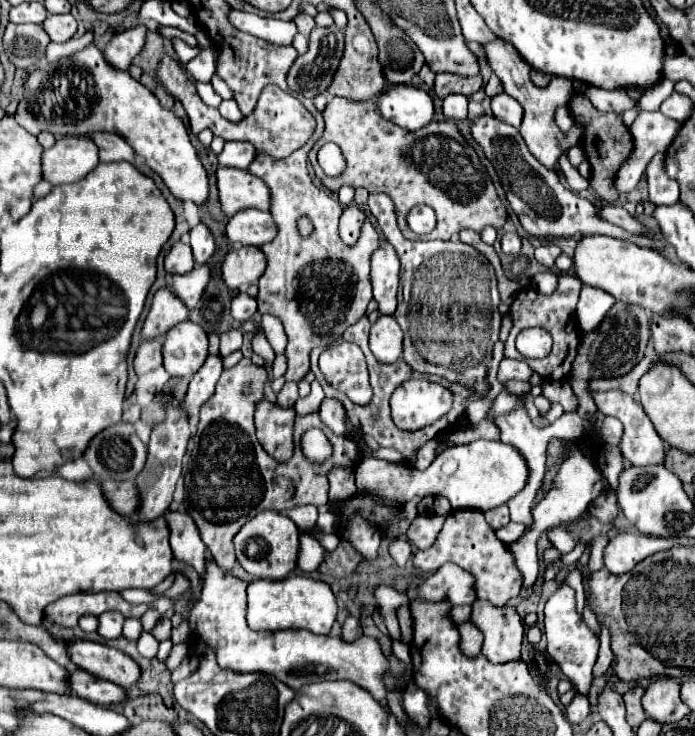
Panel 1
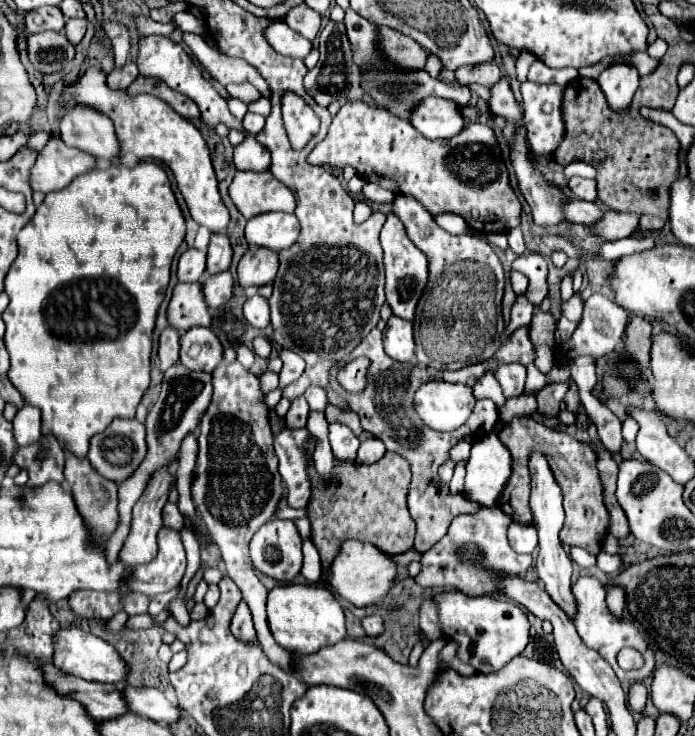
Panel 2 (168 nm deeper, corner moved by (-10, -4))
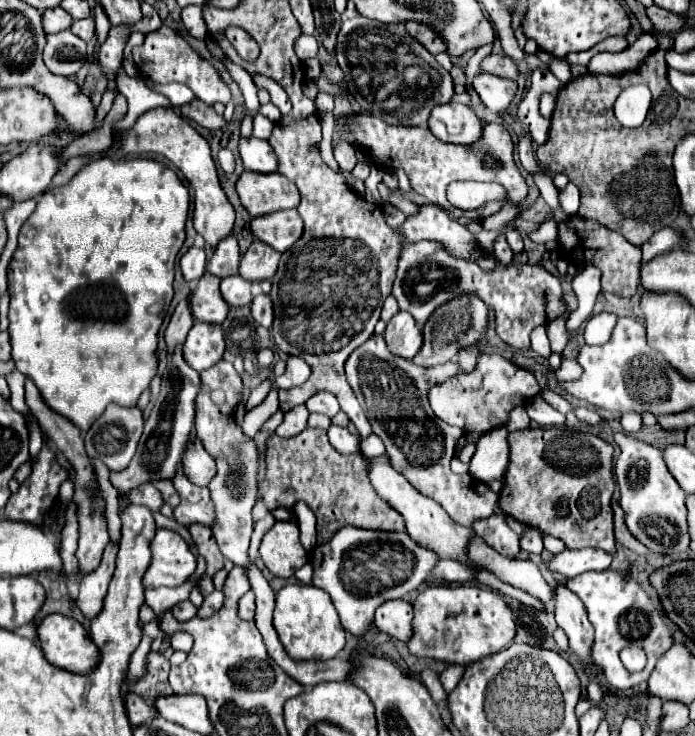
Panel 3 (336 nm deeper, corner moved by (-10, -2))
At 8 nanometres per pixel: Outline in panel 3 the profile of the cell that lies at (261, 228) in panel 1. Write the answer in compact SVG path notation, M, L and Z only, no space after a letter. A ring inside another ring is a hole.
M297 209L275 211L269 215L251 219L251 233L259 241L263 241L283 253L287 247L291 247L301 237L303 221L301 221Z

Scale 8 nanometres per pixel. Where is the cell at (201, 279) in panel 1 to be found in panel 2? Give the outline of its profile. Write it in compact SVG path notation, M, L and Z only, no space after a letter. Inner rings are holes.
M223 271L219 275L211 275L203 283L203 295L205 295L205 301L211 309L217 309L225 301L229 301L231 295L233 295L233 277L231 277L231 273Z

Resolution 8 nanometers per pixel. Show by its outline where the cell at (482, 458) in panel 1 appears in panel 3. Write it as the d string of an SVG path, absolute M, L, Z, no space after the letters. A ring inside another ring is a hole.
M497 427L481 435L477 441L477 451L469 465L469 475L477 481L491 483L505 475L509 465L509 443L507 443L507 429Z

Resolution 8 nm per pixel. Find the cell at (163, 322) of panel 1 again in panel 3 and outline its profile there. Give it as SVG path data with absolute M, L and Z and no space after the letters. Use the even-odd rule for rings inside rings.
M205 273L197 287L191 291L191 313L197 321L205 323L223 323L229 311L229 305L223 301L219 291L219 277Z

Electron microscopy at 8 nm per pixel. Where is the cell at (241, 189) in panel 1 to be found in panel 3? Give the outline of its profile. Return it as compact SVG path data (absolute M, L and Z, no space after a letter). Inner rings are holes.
M243 171L235 187L241 205L249 211L251 217L281 209L293 209L299 205L297 187L279 173Z

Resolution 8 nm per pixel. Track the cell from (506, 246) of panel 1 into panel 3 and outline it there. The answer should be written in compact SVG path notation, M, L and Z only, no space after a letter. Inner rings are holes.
M515 227L507 229L507 231L505 231L505 237L507 237L507 241L509 241L509 245L511 245L513 253L515 253L515 255L519 255L519 253L523 251L523 237L521 237L519 229L515 229Z

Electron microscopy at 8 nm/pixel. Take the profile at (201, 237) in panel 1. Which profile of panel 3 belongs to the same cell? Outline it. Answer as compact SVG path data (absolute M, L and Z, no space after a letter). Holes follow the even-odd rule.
M233 235L225 237L223 241L219 241L219 245L215 247L209 263L207 263L207 271L215 277L229 277L235 275L239 267L239 245L235 241Z

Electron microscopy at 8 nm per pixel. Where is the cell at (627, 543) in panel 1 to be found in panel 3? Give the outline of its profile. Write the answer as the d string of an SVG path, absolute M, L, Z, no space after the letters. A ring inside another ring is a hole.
M579 549L563 551L555 555L549 563L549 569L565 577L575 577L585 571L605 571L611 565L611 555L601 549Z

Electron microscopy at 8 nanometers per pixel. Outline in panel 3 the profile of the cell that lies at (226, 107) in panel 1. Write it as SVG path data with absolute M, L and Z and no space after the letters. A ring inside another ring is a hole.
M257 113L255 119L253 119L253 135L257 139L269 139L271 129L273 129L273 123L267 117L263 117L263 115Z

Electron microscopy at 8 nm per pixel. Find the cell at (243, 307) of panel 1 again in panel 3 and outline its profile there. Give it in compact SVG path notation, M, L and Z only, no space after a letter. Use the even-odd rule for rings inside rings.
M257 295L251 301L251 315L253 319L261 325L261 327L271 327L273 323L273 305L271 305L271 297L269 295Z

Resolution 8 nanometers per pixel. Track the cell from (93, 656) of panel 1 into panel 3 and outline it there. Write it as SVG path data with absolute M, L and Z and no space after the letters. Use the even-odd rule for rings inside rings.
M55 613L45 617L37 631L43 655L51 665L71 673L89 673L99 665L99 649L91 645L91 637L79 621Z

